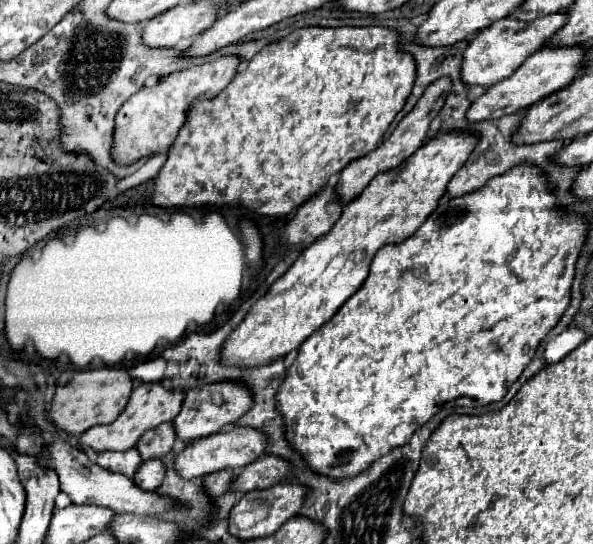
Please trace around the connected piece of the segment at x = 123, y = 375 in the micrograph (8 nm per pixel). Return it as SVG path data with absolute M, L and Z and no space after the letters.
M100 368L100 370L68 370L56 382L56 394L50 402L50 422L66 432L78 436L96 424L110 424L128 404L132 380L126 368Z

